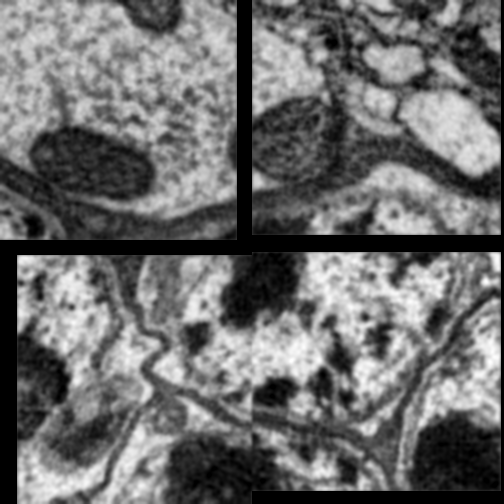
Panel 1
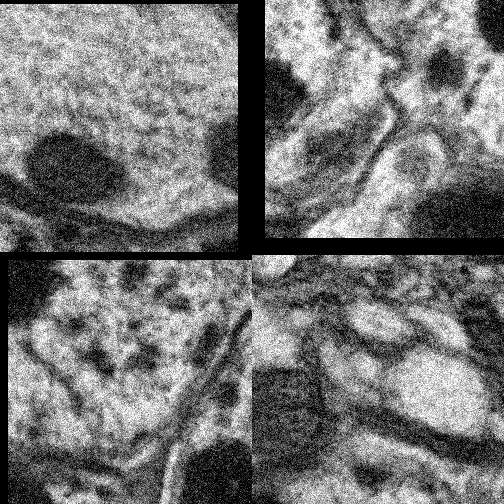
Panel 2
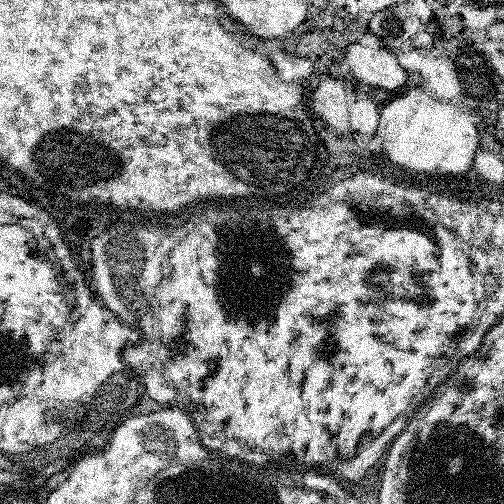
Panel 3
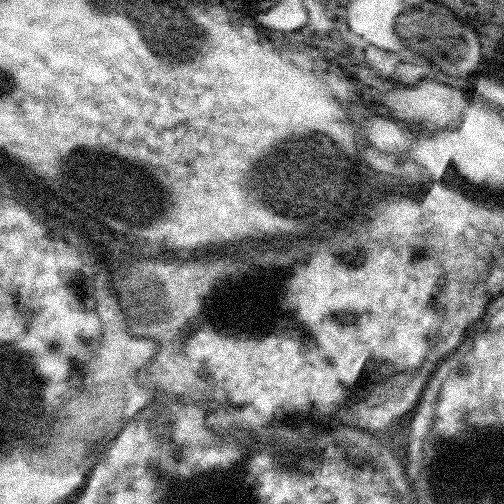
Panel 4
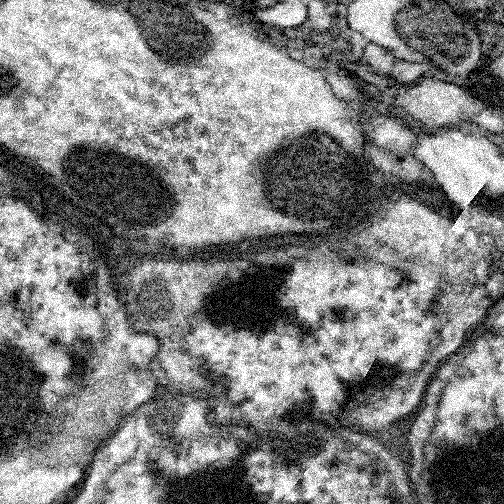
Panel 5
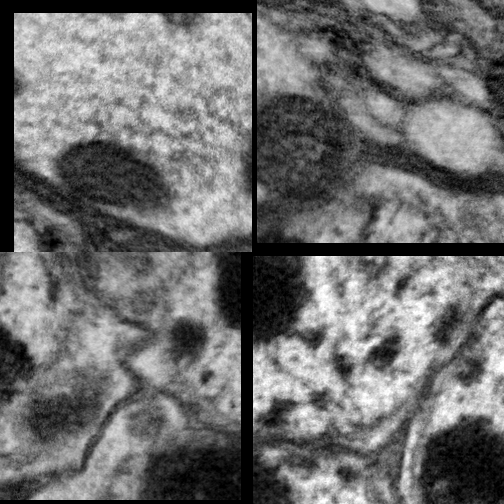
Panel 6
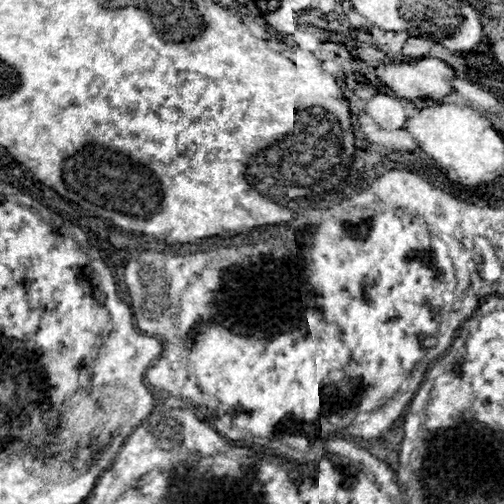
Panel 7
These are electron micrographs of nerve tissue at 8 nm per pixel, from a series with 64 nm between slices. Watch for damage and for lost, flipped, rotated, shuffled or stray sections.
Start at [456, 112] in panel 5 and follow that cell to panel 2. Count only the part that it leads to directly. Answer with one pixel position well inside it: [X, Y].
[372, 322]

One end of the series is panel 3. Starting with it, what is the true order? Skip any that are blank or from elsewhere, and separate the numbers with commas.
3, 2, 6, 1, 7, 4, 5

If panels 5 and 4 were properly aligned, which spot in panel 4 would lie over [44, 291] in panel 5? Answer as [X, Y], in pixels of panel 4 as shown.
[44, 294]

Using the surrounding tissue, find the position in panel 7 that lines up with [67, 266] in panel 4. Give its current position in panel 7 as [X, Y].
[77, 261]

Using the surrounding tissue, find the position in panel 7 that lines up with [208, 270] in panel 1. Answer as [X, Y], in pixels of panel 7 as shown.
[191, 272]

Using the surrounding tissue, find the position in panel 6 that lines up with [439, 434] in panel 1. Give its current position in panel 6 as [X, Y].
[450, 440]

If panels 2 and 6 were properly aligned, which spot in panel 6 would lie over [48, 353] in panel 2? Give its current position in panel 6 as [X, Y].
[292, 364]

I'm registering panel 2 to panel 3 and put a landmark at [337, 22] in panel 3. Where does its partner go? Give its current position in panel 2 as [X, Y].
[326, 270]

